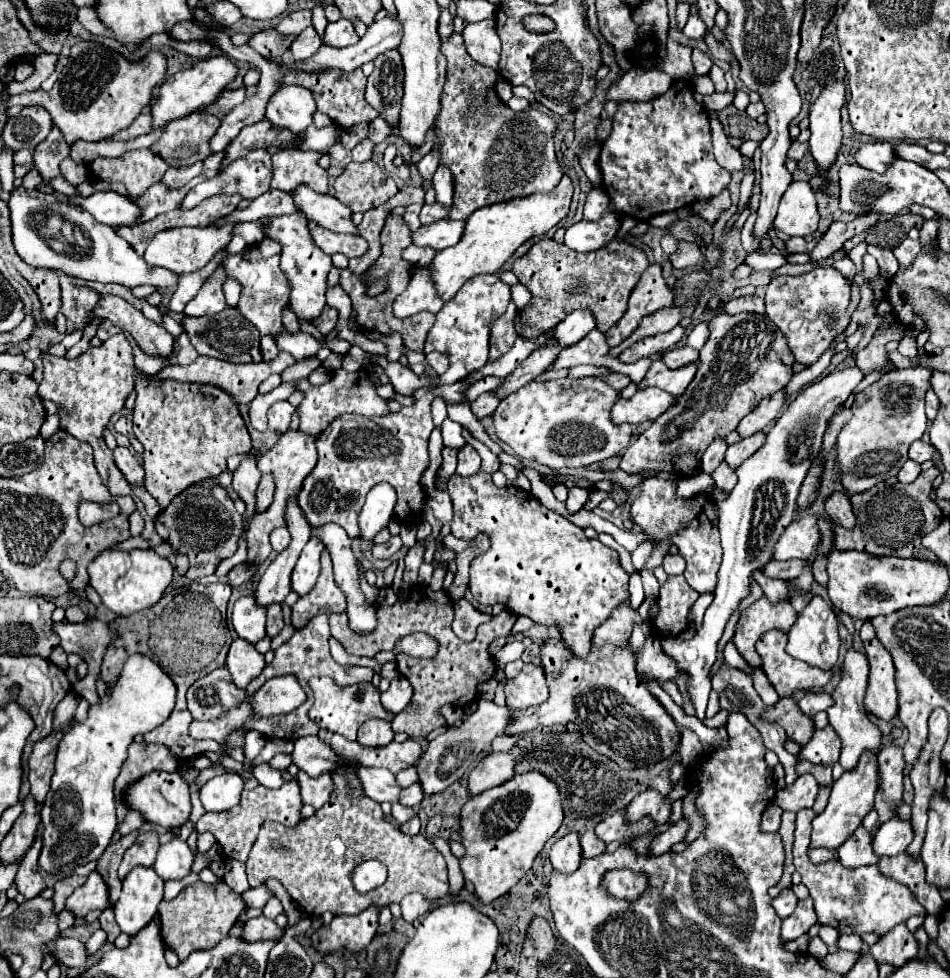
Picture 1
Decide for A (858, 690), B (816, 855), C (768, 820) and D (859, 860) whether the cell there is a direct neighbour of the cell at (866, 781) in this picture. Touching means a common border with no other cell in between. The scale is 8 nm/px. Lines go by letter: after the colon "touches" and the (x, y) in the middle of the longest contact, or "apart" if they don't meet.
A: touches (860, 760)
B: touches (823, 848)
C: apart
D: touches (849, 836)

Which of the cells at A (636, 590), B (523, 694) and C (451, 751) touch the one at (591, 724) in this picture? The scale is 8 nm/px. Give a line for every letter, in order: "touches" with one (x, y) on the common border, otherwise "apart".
A: touches (632, 606)
B: touches (548, 692)
C: touches (512, 722)

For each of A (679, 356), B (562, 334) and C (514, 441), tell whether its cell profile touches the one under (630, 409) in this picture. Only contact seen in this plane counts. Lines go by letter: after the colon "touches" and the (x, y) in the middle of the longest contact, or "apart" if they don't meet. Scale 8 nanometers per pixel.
A: apart
B: apart
C: touches (611, 417)

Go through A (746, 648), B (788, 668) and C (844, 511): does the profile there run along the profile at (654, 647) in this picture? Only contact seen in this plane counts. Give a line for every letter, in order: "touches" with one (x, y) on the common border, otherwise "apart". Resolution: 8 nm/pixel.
A: apart
B: apart
C: apart

